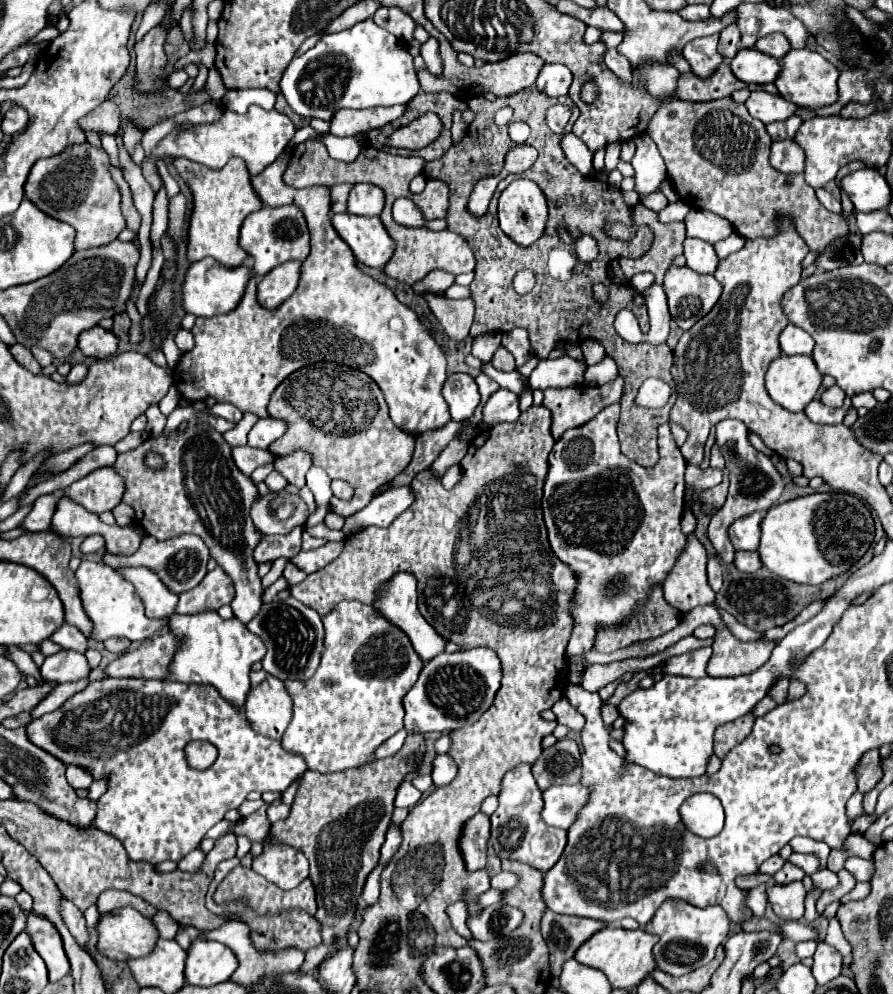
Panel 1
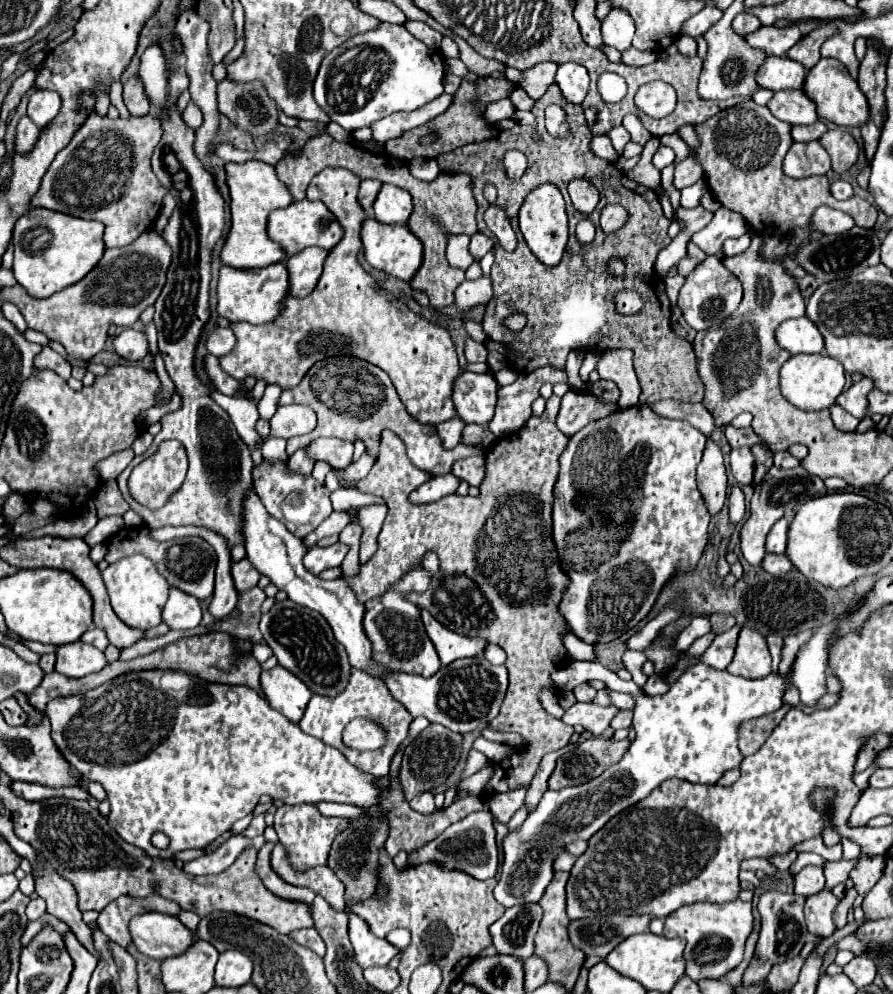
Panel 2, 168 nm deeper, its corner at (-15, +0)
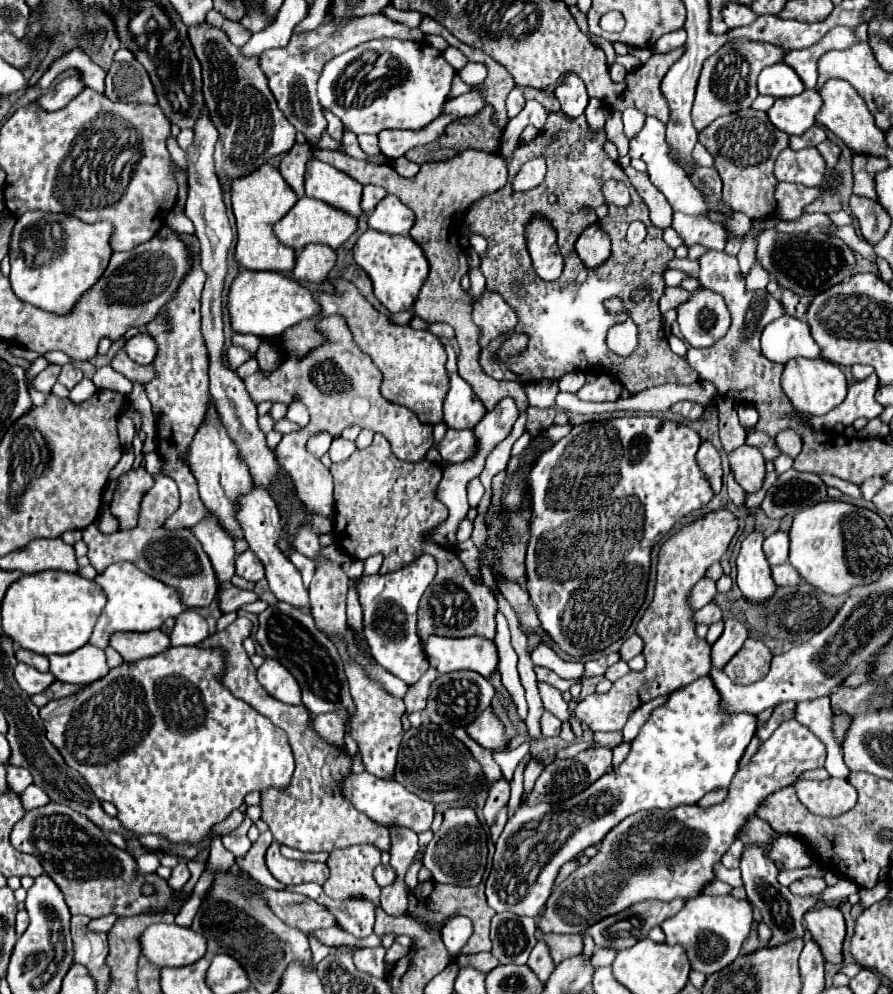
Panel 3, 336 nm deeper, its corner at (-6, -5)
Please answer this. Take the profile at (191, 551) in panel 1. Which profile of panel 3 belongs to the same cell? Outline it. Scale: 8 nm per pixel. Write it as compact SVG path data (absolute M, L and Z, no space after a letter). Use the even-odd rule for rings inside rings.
M156 453L144 455L144 461L146 461L146 469L156 477L156 483L140 501L138 527L130 531L116 531L106 535L106 533L100 533L96 525L88 525L82 531L82 535L84 535L84 543L88 545L90 565L98 573L102 573L112 563L130 561L150 577L162 581L168 587L178 589L180 601L188 609L208 607L218 593L218 583L216 583L210 559L206 557L200 541L190 533L190 529L178 529L178 531L162 529L162 521L172 513L172 507L178 507L178 501L180 501L178 487L170 477L164 477L160 473L160 459L156 457Z

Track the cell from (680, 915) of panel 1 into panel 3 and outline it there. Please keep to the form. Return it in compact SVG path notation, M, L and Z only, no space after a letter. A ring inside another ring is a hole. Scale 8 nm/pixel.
M702 895L698 901L686 901L684 907L660 927L666 935L666 943L680 943L684 947L692 971L700 971L708 977L728 967L740 955L740 945L752 929L752 907L746 899L734 899L730 895Z

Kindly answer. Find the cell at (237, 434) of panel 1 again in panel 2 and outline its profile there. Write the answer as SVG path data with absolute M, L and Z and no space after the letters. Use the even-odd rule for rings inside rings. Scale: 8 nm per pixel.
M267 386L263 398L259 400L259 414L261 414L261 418L271 420L271 416L277 410L277 398L279 398L279 394L281 394L279 386Z

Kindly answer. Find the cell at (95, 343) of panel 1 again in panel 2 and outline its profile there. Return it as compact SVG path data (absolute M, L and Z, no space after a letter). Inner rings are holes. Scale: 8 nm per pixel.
M127 328L121 334L117 334L113 338L113 344L115 344L117 354L127 360L141 360L149 352L149 340L145 332L137 332L133 328Z

